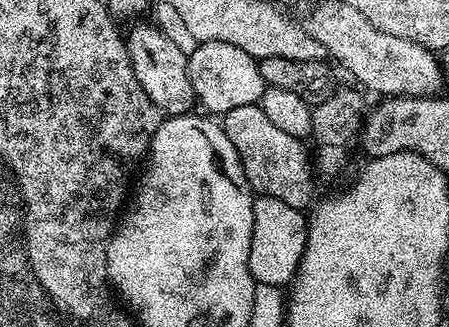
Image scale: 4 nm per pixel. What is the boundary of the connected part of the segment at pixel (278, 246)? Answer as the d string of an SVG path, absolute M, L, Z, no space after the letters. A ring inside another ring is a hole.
M255 196L252 207L252 239L250 240L250 274L259 285L289 286L306 246L307 218L303 210L288 207L280 199Z

